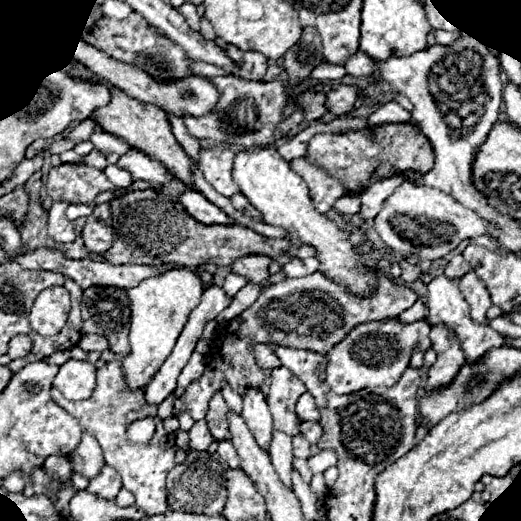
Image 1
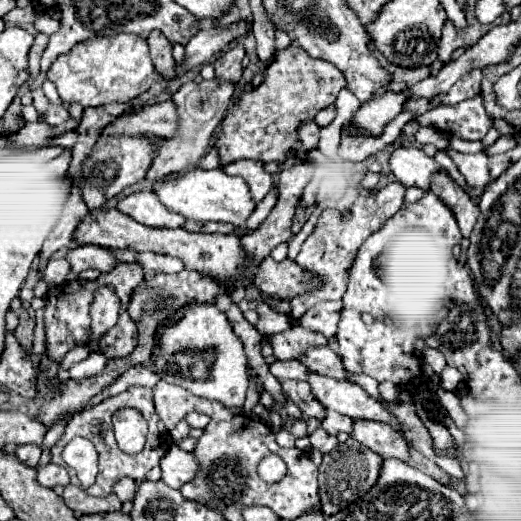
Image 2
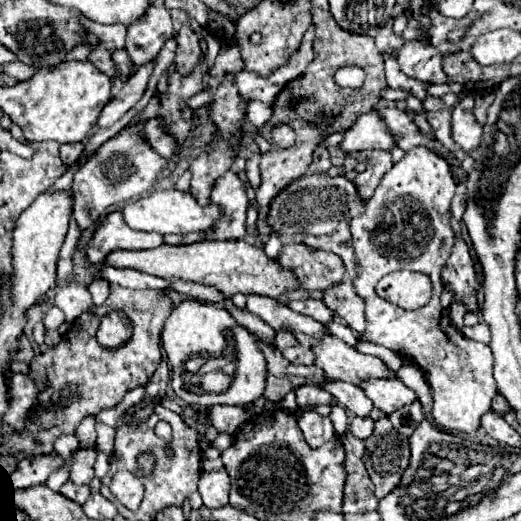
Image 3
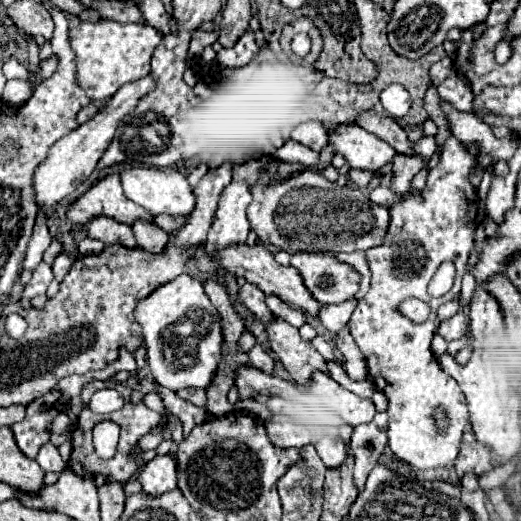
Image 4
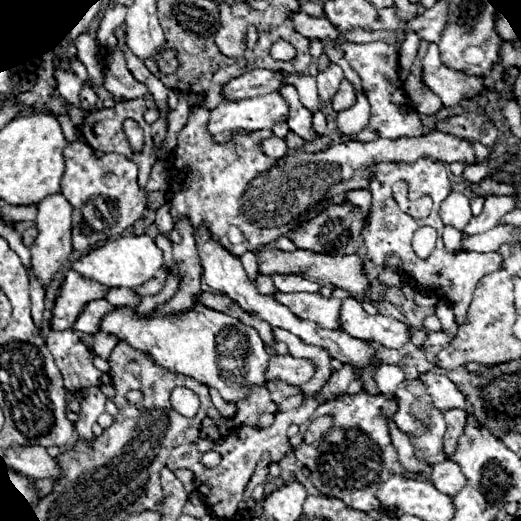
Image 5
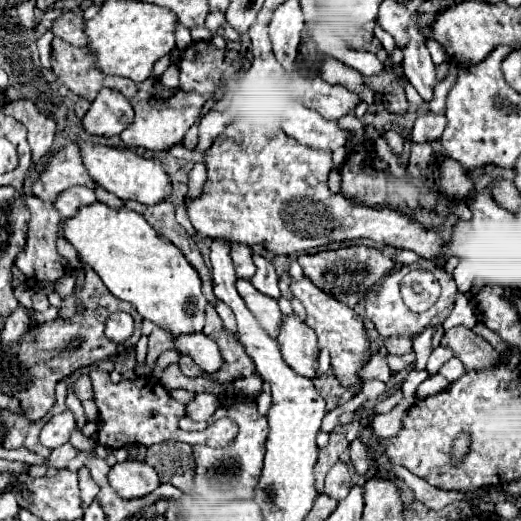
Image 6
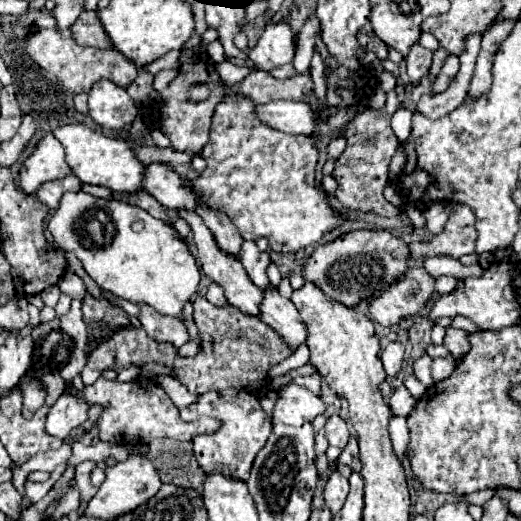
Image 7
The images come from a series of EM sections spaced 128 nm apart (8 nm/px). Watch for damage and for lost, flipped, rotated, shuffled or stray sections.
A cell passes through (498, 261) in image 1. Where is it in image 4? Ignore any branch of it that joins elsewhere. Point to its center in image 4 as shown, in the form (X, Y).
(455, 90)

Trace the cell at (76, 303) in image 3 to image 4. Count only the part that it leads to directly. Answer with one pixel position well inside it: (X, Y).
(63, 262)

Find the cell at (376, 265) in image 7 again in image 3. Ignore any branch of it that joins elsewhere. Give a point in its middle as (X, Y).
(315, 270)

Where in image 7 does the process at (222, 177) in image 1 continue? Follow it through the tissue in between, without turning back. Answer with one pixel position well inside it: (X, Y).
(48, 164)

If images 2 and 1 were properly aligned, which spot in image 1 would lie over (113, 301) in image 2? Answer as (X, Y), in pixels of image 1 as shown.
(120, 200)

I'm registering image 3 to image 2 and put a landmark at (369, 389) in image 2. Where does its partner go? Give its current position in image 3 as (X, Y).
(394, 363)

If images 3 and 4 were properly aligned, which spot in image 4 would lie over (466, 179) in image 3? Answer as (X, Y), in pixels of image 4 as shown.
(479, 224)

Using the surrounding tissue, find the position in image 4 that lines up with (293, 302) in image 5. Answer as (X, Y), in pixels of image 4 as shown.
(265, 313)

